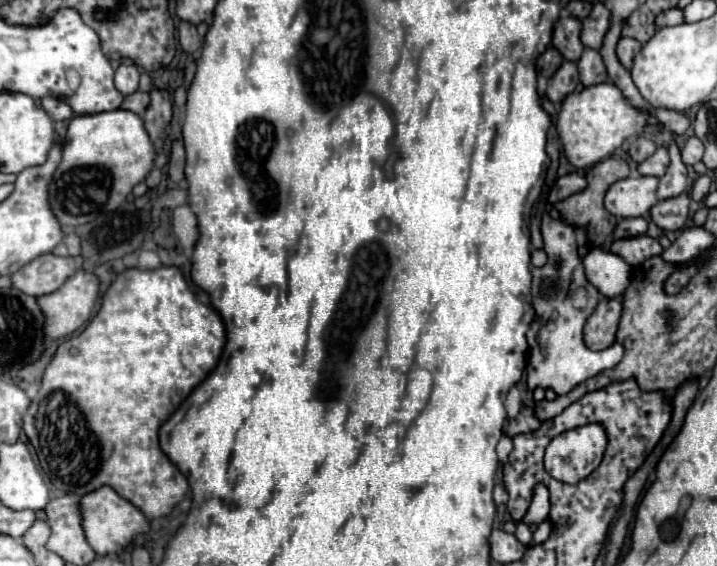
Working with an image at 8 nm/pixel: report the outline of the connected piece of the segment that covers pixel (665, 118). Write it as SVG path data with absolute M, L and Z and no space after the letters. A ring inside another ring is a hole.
M603 82L589 86L581 92L573 92L571 96L565 98L557 118L557 132L563 142L567 160L575 168L587 168L609 158L629 136L641 136L649 118L655 118L661 130L679 136L685 134L691 126L691 118L687 112L667 110L667 108L639 110L629 104L629 100L623 96L623 92L619 92L619 88L615 88L615 84Z

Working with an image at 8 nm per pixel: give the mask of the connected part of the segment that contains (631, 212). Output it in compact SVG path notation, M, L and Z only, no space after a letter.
M657 176L617 180L605 196L605 208L617 218L645 216L657 202L657 186Z

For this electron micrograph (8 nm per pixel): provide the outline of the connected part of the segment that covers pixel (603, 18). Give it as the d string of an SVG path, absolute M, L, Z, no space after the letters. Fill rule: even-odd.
M597 2L591 10L591 14L583 20L583 32L581 32L581 42L587 48L595 48L599 50L603 46L603 36L607 34L611 26L611 14L609 10Z

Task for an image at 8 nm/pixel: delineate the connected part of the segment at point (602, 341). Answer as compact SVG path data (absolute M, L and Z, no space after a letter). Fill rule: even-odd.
M601 298L595 312L585 322L585 344L591 350L605 350L615 342L621 318L621 298Z

